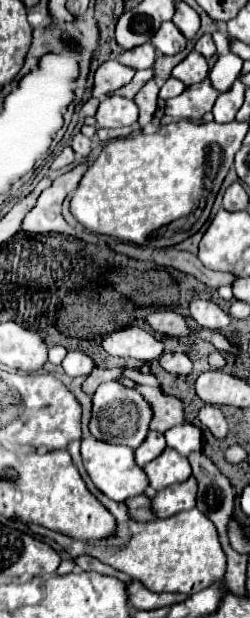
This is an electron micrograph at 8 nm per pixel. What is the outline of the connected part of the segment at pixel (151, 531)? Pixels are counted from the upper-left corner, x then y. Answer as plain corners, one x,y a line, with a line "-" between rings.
104,494
98,498
116,518
116,530
108,538
82,542
36,524
32,524
30,530
44,538
56,540
72,558
80,556
80,550
88,550
90,556
128,574
132,580
142,582
144,588
148,588
150,592
180,592
190,596
194,592
200,592
202,588
208,588
212,582
222,580
226,570
226,556
218,542
216,526
198,508
180,512
166,520
132,522
128,518
126,504
112,502

